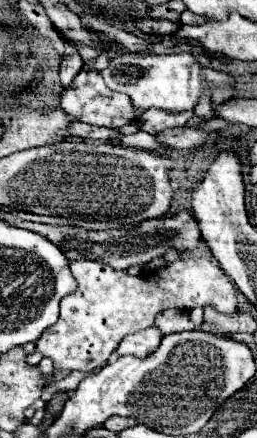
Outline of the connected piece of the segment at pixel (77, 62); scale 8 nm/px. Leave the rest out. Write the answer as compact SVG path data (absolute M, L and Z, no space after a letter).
M78 53L64 55L62 63L60 63L60 83L64 87L68 87L72 83L72 79L82 71L82 67L84 67L84 61Z

